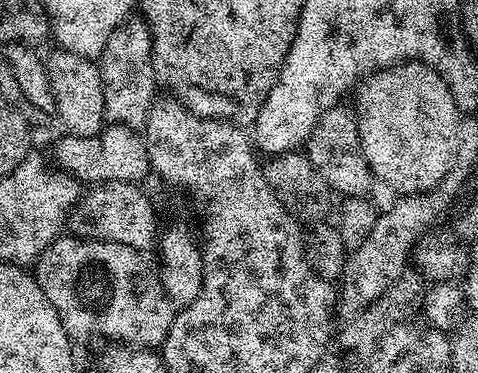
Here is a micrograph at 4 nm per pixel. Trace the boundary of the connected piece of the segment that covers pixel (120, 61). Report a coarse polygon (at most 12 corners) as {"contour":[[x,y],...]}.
{"contour":[[123,21],[98,64],[104,115],[139,130],[158,96],[152,36]]}

